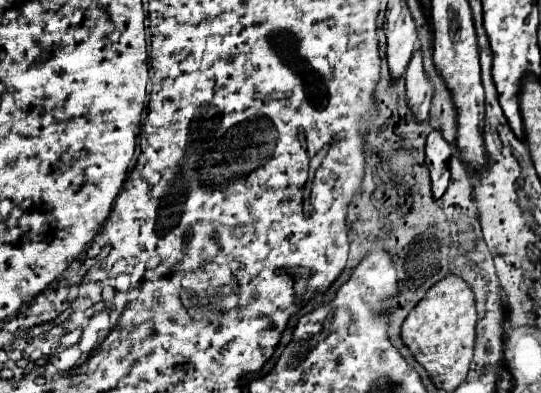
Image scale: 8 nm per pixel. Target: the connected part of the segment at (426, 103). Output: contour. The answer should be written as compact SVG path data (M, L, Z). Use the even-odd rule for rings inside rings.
M420 48L412 54L404 78L406 78L406 100L408 100L416 120L424 120L428 116L428 110L430 110L430 100L432 100L434 88L424 72Z

